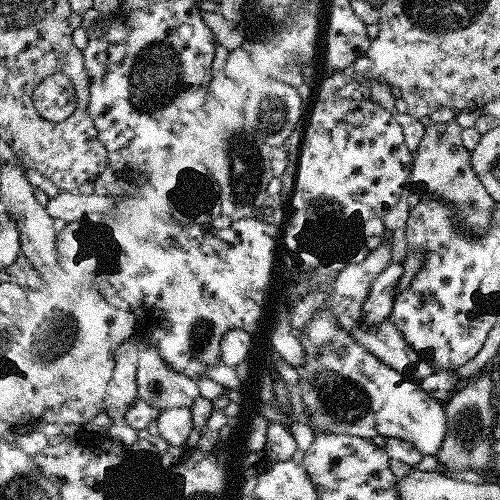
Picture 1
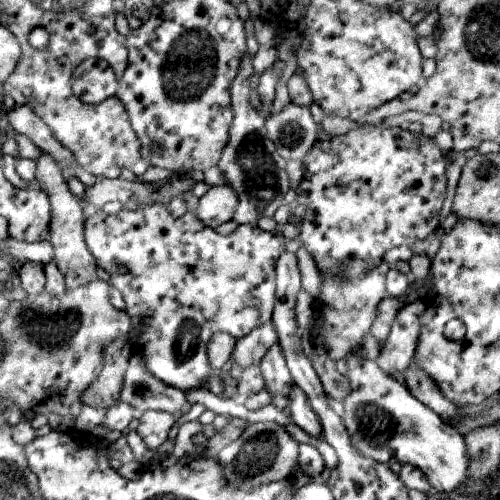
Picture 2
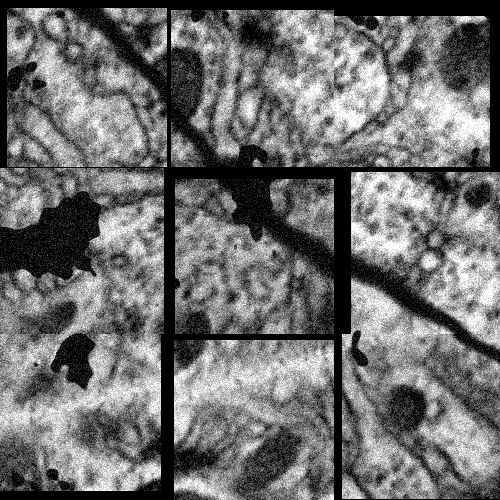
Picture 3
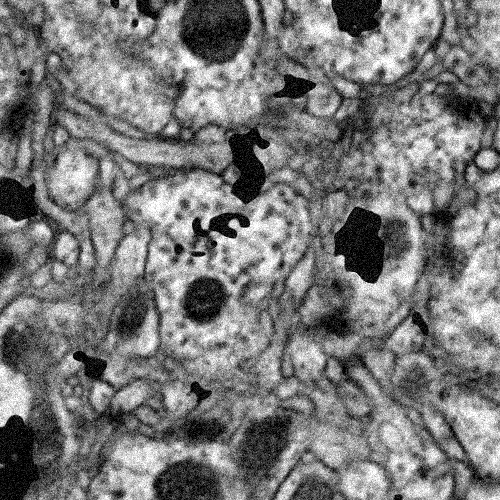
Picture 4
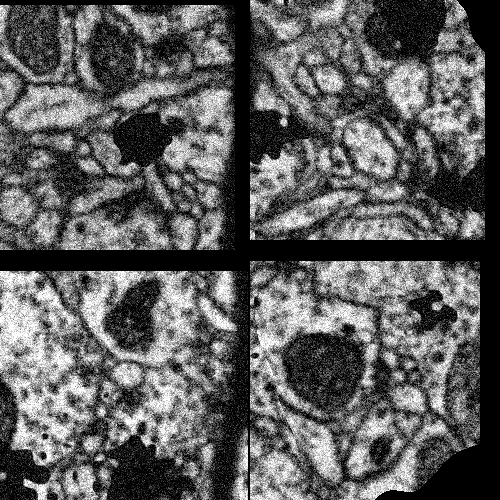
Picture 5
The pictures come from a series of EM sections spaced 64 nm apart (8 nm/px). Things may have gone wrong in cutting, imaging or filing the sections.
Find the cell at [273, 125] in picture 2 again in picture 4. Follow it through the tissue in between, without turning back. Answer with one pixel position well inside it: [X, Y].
[323, 101]

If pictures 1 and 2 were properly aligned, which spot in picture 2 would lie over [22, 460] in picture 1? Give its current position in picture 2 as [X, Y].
[5, 451]

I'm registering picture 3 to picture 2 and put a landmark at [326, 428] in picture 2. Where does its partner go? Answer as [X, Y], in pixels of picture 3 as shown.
[353, 413]

